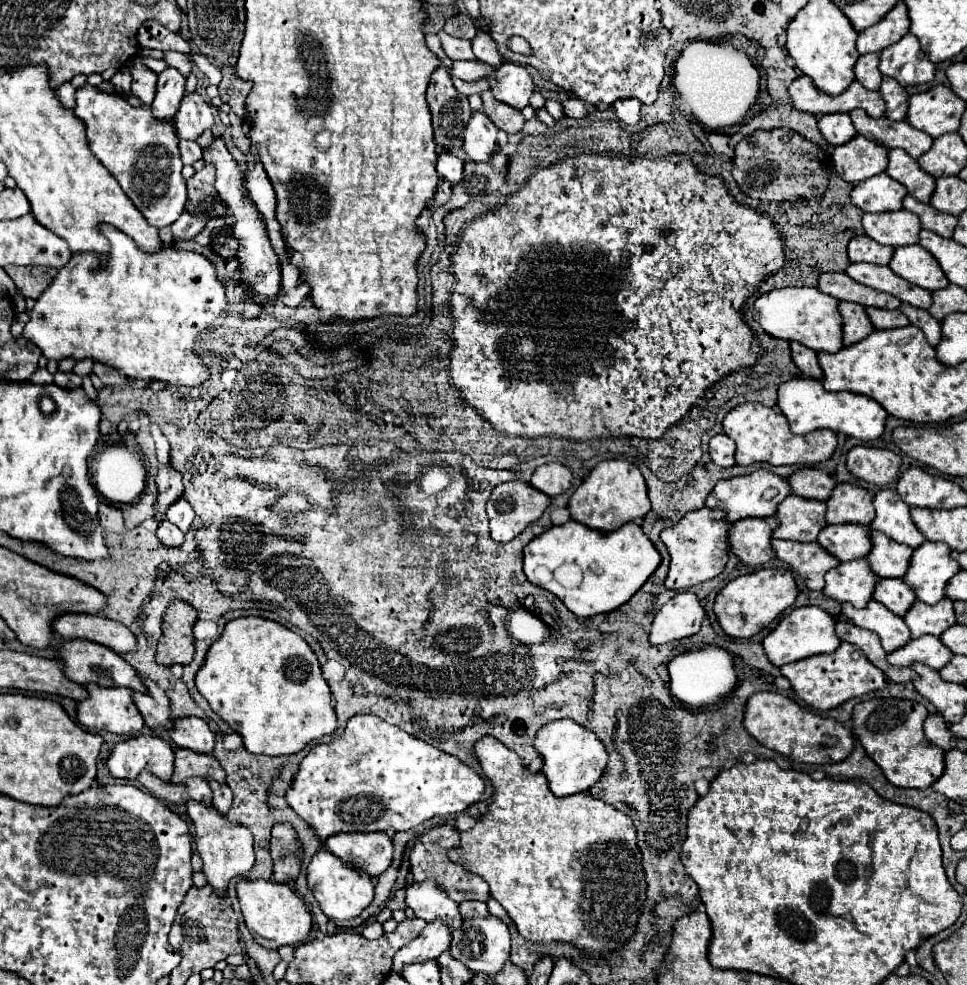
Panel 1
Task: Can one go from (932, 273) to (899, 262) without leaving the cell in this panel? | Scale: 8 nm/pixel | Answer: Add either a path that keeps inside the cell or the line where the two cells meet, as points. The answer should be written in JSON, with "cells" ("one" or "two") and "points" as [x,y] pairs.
{"cells":"one","points":[[933,272],[924,267],[913,262]]}

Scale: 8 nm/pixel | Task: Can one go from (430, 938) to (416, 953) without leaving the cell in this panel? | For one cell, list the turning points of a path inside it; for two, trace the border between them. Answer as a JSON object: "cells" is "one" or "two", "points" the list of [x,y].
{"cells":"one","points":[[423,948]]}

